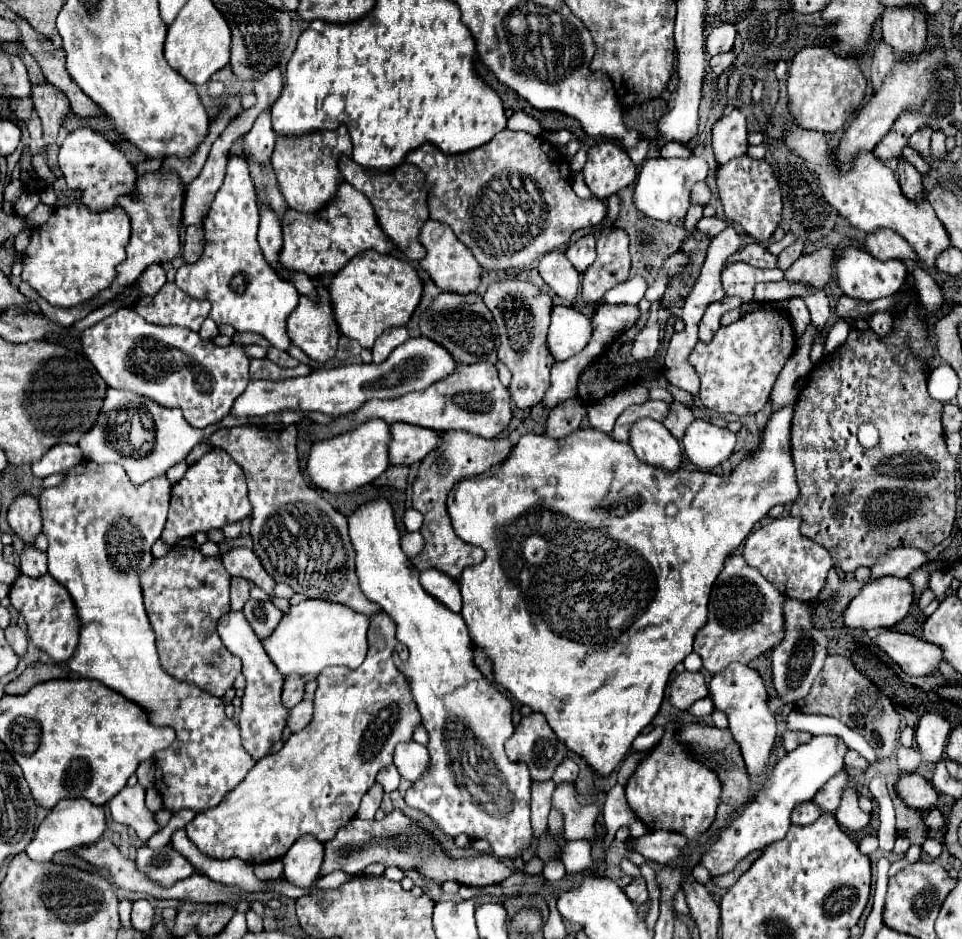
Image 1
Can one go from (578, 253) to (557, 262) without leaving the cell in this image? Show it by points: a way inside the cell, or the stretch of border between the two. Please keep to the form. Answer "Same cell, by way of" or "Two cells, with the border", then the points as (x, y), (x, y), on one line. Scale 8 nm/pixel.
Two cells, with the border (564, 250), (565, 255), (569, 258), (569, 261), (571, 261), (571, 263), (575, 266), (575, 269), (577, 269), (577, 271), (579, 271), (581, 275)

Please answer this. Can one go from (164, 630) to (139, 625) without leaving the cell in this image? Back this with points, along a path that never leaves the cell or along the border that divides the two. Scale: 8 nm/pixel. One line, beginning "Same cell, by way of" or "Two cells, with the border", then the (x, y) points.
Two cells, with the border (146, 571), (140, 576), (140, 584), (143, 590), (144, 606), (149, 623), (156, 635), (156, 647), (160, 664), (163, 671), (183, 682)

